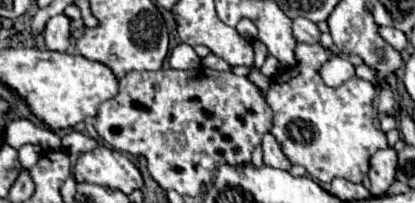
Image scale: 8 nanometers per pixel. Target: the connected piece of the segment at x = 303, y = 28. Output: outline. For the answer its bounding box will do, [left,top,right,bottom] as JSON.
[292,18,320,44]

